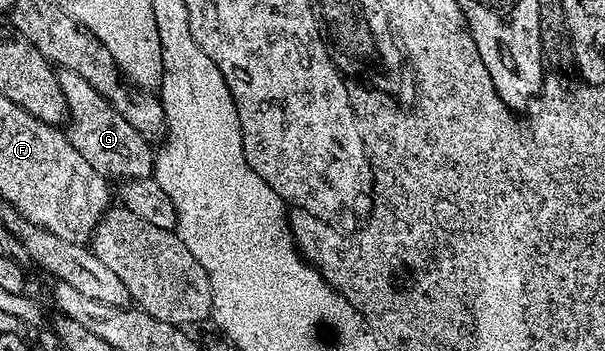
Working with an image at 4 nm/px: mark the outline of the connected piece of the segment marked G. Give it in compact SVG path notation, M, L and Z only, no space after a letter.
M62 70L58 74L58 82L62 85L62 91L66 97L68 127L70 126L68 137L72 148L76 148L76 152L80 152L80 156L84 156L84 160L88 160L88 164L92 164L92 168L96 168L96 172L100 172L107 180L151 177L154 172L155 155L151 143L146 142L144 136L140 136L140 132L136 132L136 128L132 128L132 124L128 124L128 120L124 120L124 116L120 116L120 112L112 108L110 101L102 98L100 92L96 92L96 88L92 88L92 84L88 84L88 80L80 76L80 72Z

